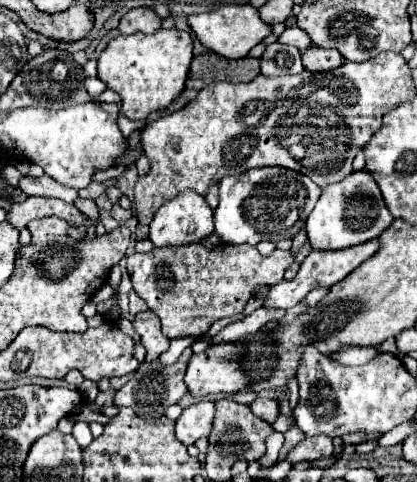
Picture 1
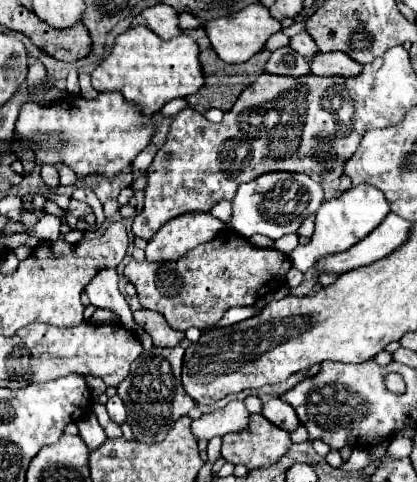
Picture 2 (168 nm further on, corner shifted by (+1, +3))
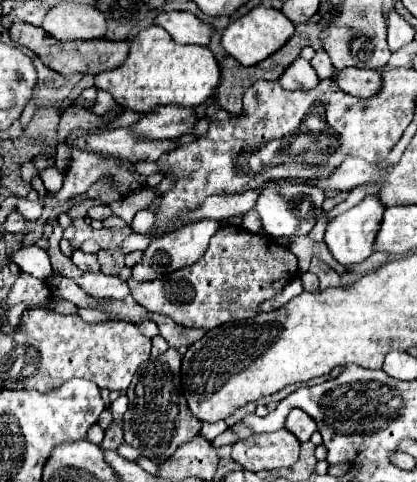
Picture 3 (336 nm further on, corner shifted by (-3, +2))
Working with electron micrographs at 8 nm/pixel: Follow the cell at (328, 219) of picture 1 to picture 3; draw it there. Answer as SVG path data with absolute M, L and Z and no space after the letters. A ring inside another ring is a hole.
M365 195L359 205L351 207L349 211L345 211L345 213L341 213L335 219L329 221L327 231L325 231L325 243L327 243L329 251L331 251L331 255L341 265L361 263L363 259L367 259L371 255L375 235L377 235L377 231L381 227L383 211L385 211L385 205L381 205L381 199L377 195Z

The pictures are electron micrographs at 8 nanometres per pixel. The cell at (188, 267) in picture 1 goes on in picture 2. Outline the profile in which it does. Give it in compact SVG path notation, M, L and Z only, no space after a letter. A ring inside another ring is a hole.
M225 228L211 242L193 248L173 262L137 262L131 258L123 274L137 288L137 298L143 308L161 312L171 328L185 332L191 326L203 330L219 322L229 308L255 304L283 288L289 268L291 260L283 252L257 248L235 230Z

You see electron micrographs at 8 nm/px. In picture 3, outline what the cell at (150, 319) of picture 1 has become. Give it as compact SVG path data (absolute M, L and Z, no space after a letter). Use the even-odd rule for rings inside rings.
M149 313L149 319L157 323L159 335L169 343L169 347L175 347L175 349L189 347L191 343L195 343L197 339L201 339L205 335L203 329L185 329L185 327L177 325L171 317L165 317L159 313Z

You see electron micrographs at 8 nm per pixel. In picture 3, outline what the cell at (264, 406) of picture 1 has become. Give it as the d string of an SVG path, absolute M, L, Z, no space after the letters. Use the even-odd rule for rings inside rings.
M293 409L293 411L287 415L285 429L289 429L289 431L303 443L303 441L309 441L309 437L317 431L317 425L315 425L315 421L313 421L311 417L307 417L305 411Z

